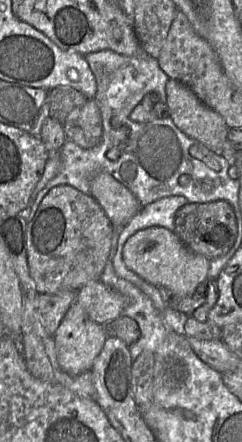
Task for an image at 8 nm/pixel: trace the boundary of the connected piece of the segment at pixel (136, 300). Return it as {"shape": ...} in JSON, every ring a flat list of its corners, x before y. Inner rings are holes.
{"shape":[[111,260,103,271,101,281,125,297,126,306,121,315,134,319,139,325,140,338,128,345,131,360,135,360,144,351,155,353,170,329,164,322,161,312,138,288,115,274]]}

